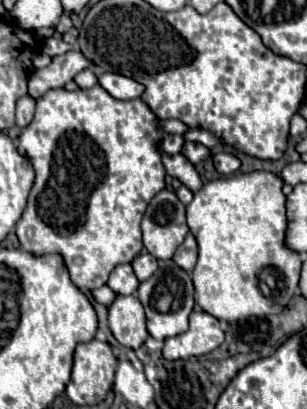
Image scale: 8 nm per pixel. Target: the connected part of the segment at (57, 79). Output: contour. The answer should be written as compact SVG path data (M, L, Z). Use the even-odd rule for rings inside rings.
M79 50L67 52L63 56L55 56L51 58L51 64L47 68L31 72L31 78L27 82L29 94L33 98L39 98L51 88L63 88L69 80L73 80L77 72L81 72L87 66L93 66L93 64Z

